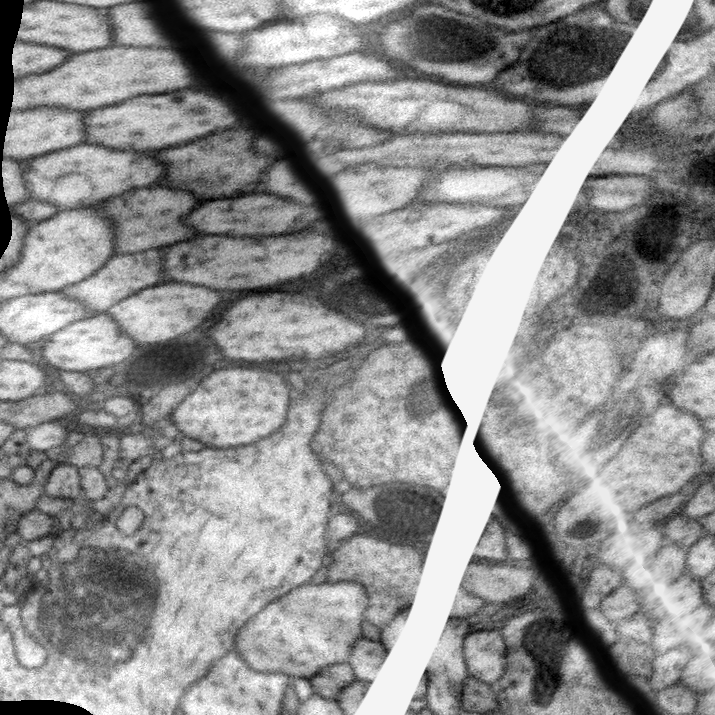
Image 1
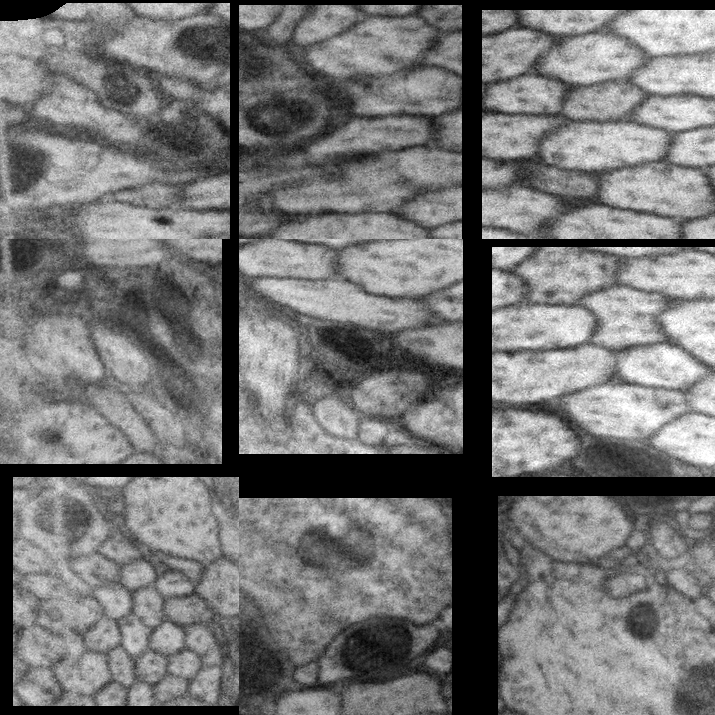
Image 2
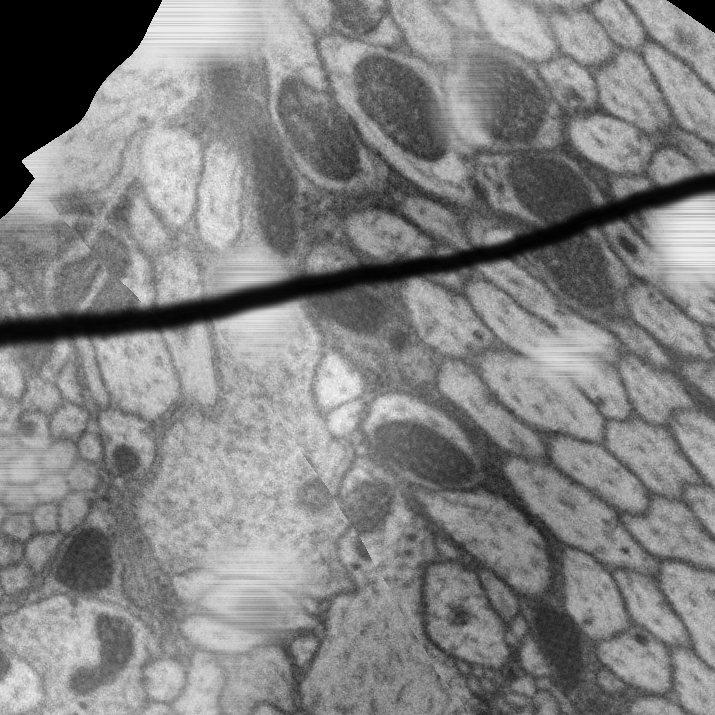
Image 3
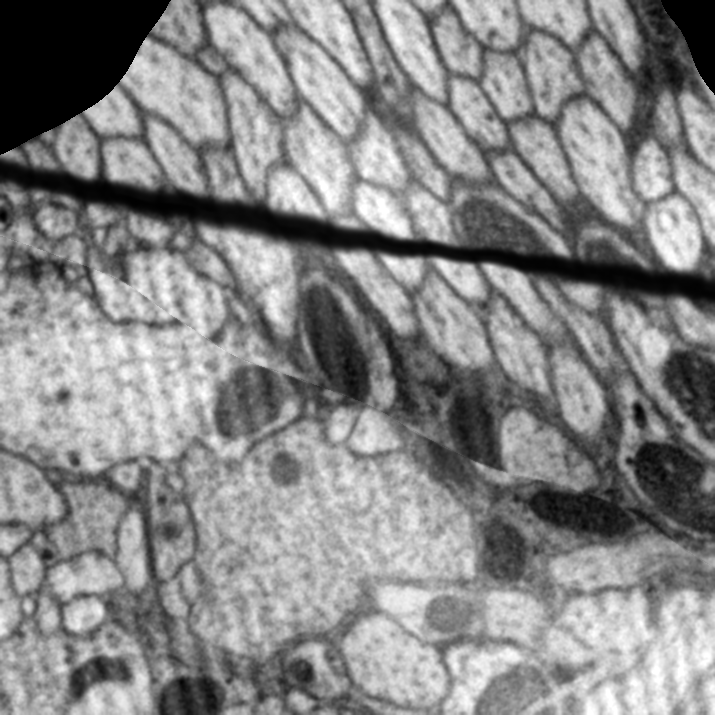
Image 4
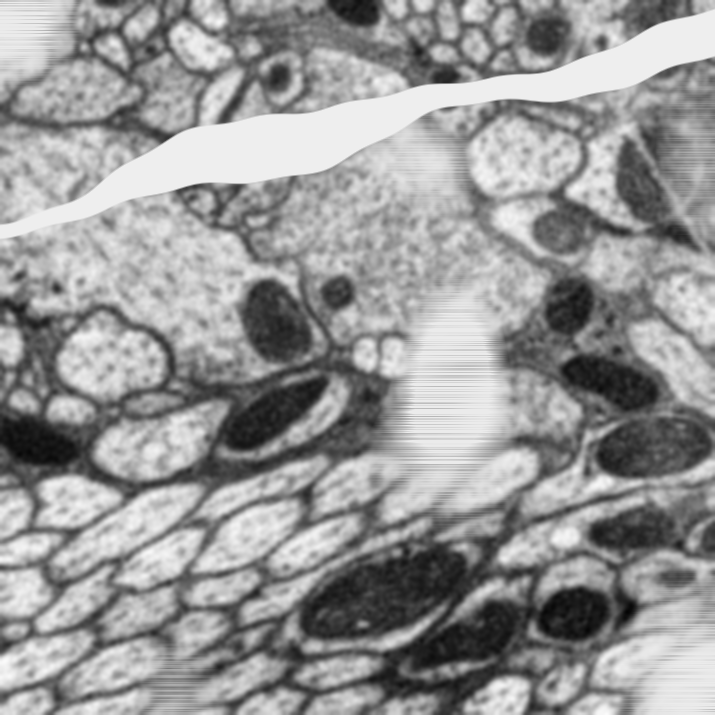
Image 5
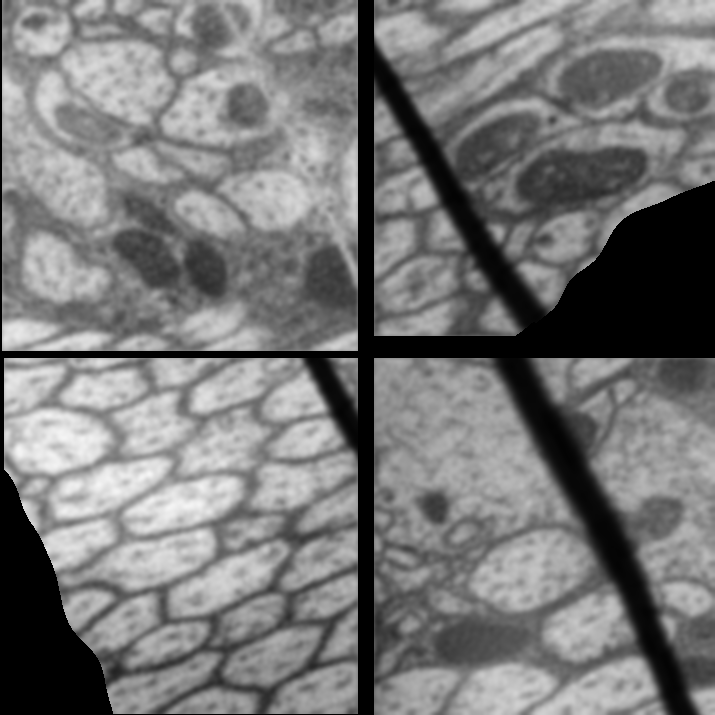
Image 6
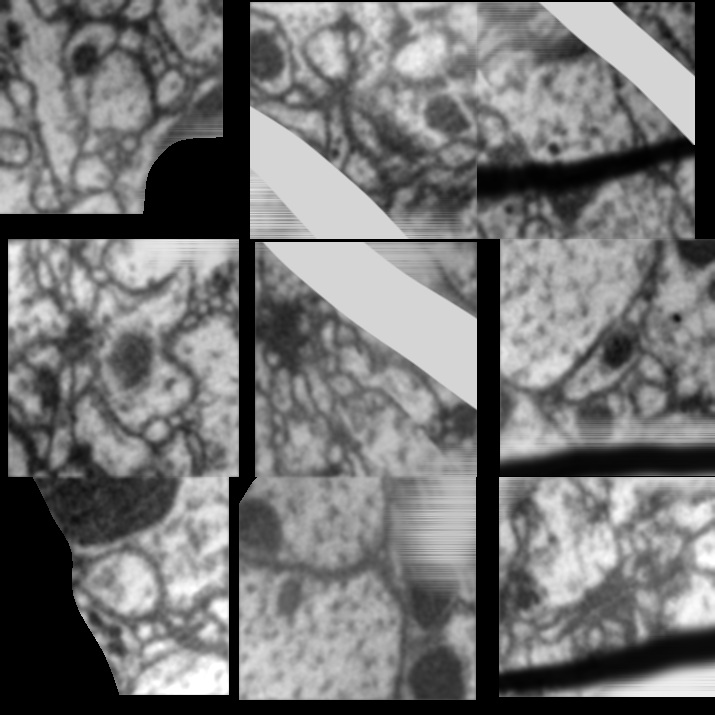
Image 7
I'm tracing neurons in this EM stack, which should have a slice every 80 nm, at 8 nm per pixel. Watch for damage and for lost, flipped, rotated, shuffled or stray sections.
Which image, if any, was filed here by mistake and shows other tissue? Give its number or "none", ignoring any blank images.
7

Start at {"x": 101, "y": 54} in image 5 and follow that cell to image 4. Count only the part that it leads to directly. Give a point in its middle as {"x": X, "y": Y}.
{"x": 3, "y": 538}

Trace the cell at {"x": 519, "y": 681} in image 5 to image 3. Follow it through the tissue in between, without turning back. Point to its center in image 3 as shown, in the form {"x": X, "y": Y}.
{"x": 615, "y": 147}

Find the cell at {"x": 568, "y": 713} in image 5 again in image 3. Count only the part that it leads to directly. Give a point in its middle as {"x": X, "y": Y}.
{"x": 582, "y": 39}

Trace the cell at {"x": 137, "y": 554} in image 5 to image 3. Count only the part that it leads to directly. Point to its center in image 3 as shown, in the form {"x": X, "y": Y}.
{"x": 593, "y": 468}

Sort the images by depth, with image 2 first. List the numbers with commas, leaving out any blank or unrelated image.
2, 6, 1, 3, 4, 5

